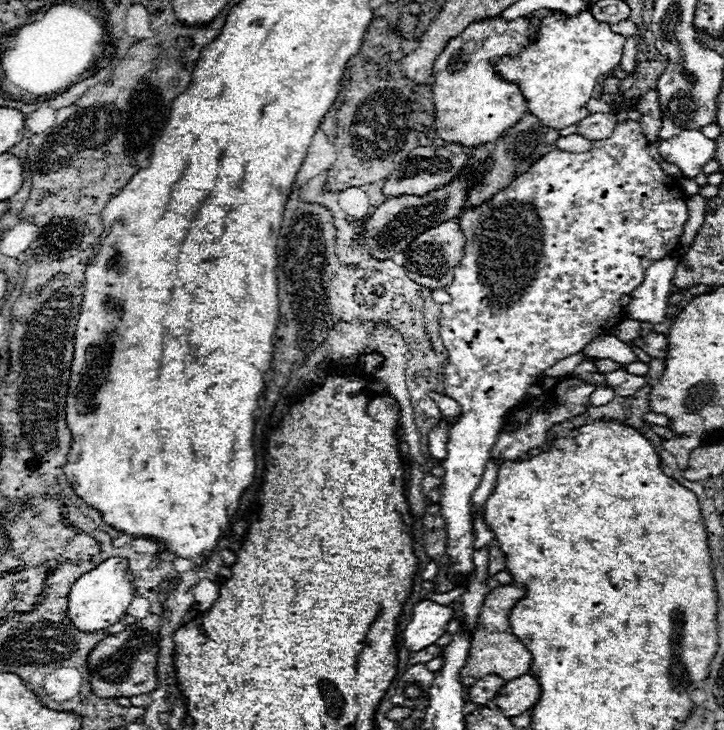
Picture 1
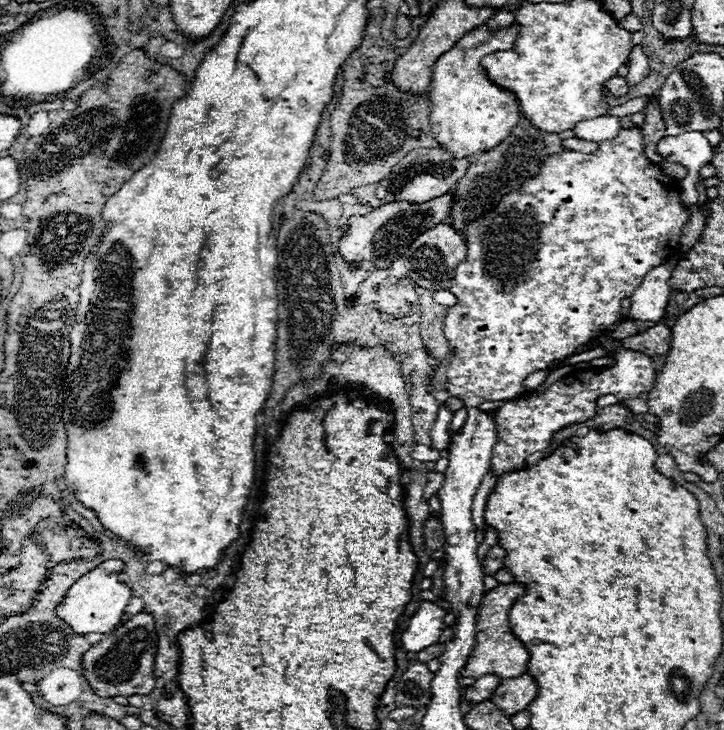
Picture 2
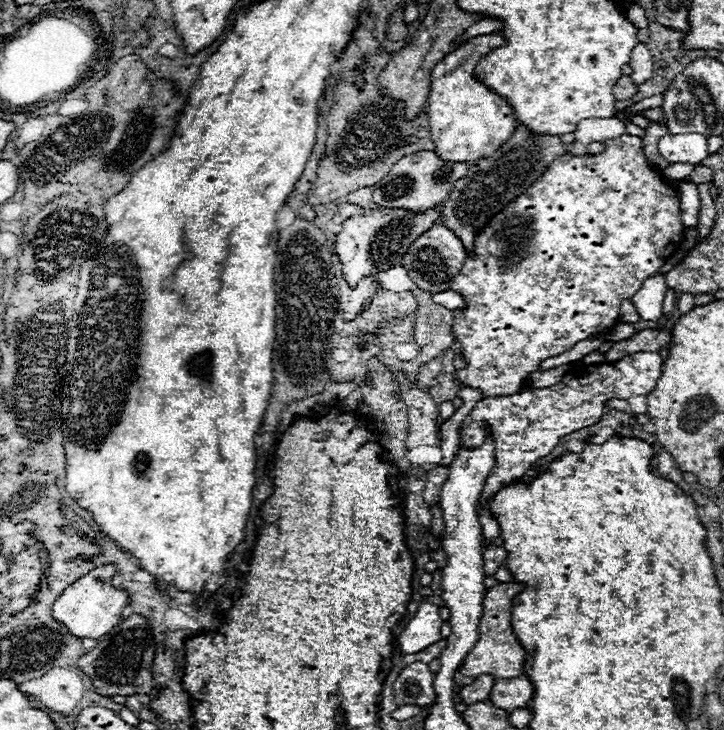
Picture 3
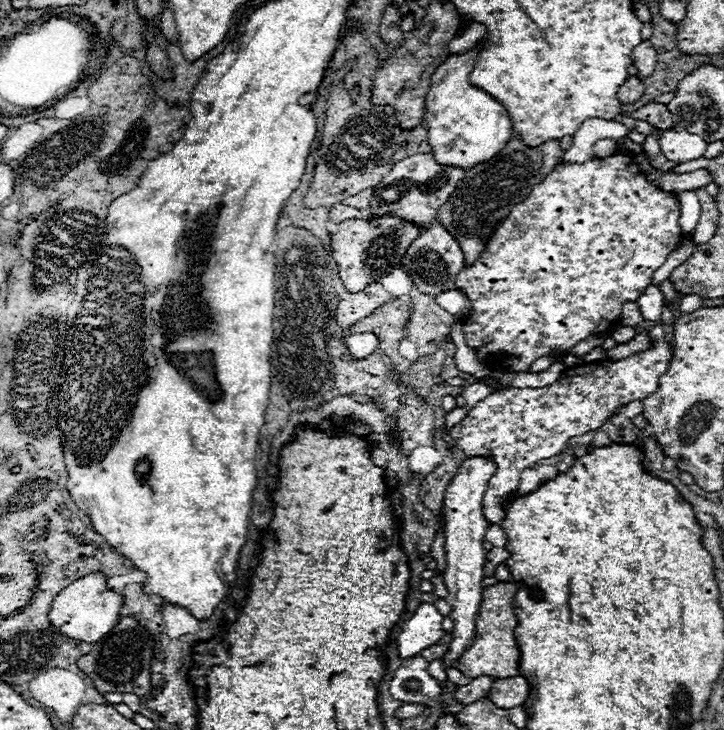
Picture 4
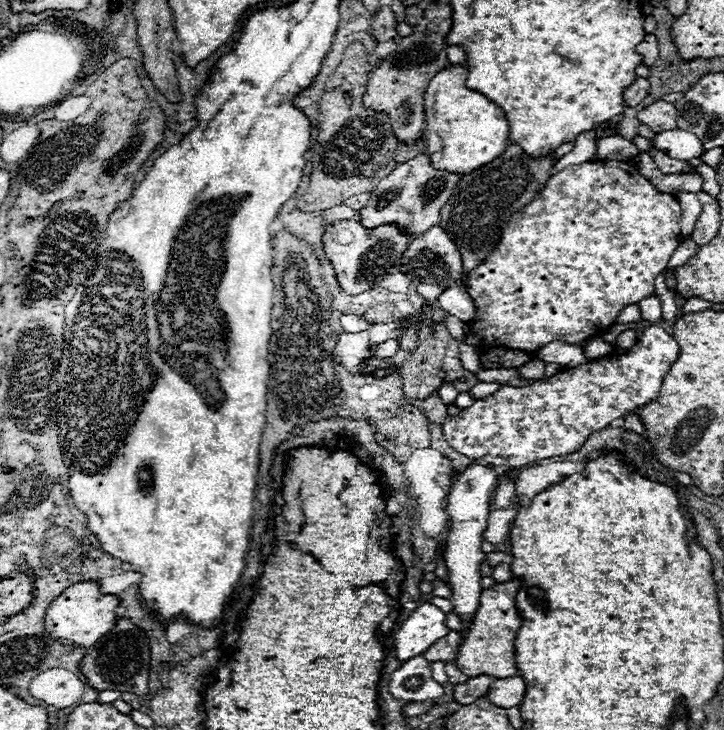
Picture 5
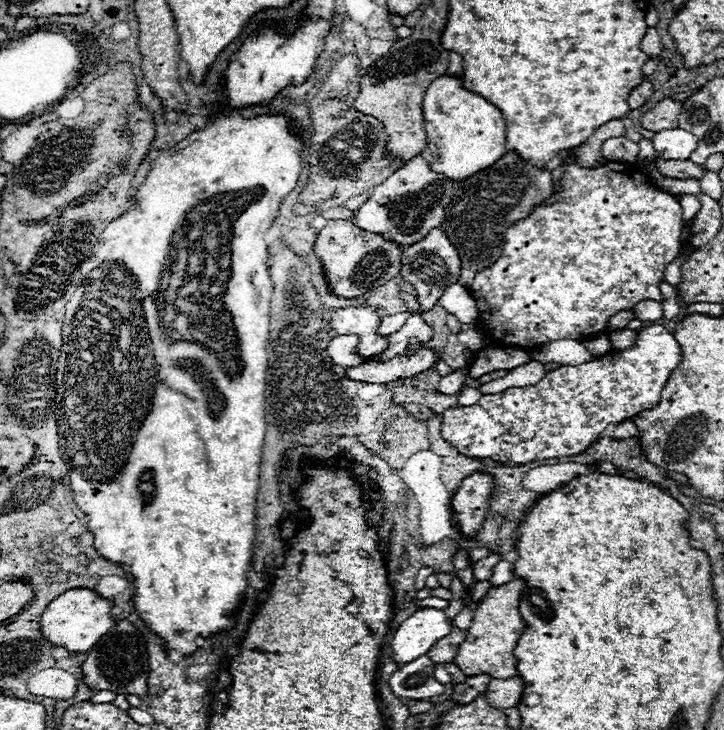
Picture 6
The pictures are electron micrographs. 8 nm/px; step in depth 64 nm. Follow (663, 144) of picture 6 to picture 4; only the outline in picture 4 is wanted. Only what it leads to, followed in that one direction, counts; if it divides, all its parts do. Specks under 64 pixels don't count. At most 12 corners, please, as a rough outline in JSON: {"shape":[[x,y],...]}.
{"shape":[[666,130],[660,150],[666,158],[702,158],[706,142],[690,132]]}

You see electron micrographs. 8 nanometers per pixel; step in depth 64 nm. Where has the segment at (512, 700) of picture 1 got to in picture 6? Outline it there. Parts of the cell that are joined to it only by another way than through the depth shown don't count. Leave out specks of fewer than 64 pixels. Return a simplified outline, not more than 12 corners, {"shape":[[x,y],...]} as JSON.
{"shape":[[492,678],[484,696],[494,708],[514,708],[524,682]]}

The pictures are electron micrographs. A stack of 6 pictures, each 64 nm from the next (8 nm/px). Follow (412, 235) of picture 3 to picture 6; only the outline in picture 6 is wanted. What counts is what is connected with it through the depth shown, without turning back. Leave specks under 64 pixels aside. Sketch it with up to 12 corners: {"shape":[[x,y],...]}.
{"shape":[[350,220],[316,236],[330,290],[356,298],[400,274],[394,242]]}

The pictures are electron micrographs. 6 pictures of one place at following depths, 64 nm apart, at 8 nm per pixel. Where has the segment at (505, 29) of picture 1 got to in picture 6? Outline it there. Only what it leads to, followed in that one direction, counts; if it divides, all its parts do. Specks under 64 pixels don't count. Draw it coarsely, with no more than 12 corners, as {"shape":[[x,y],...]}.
{"shape":[[444,74],[424,94],[428,164],[454,182],[506,154],[504,116]]}

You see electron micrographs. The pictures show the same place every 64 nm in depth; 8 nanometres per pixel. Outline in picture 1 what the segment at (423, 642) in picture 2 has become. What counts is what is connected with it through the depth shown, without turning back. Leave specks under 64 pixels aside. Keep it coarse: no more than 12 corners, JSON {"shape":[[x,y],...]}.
{"shape":[[432,600],[412,610],[404,646],[418,652],[444,632],[454,610]]}

